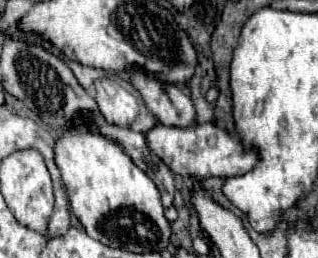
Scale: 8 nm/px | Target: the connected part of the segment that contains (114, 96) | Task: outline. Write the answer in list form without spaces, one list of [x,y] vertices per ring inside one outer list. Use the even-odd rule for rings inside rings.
[[[98,78],[96,86],[96,102],[108,124],[114,126],[130,126],[138,116],[138,100],[130,91],[130,84],[124,79],[116,82],[114,78]]]

